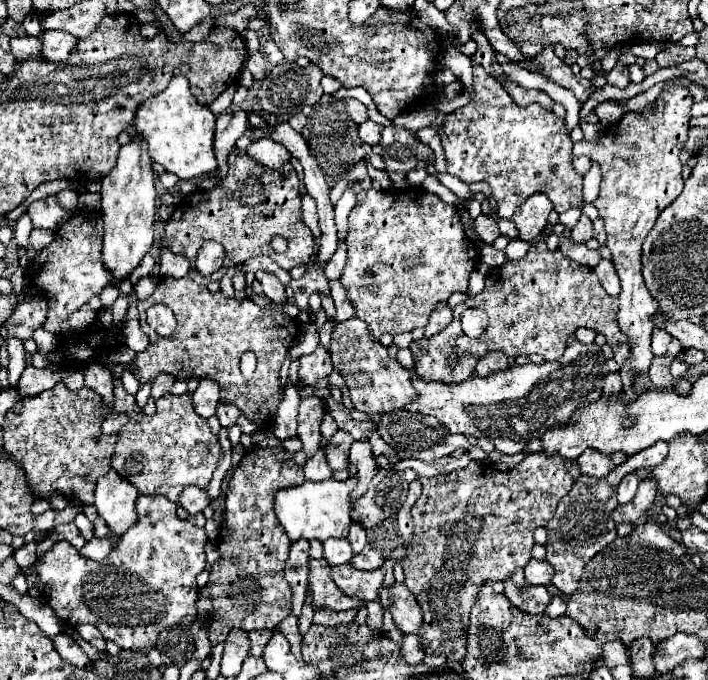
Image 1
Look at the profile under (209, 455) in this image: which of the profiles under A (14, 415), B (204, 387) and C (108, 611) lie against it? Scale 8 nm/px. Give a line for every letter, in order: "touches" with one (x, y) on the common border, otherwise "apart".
A: touches (113, 450)
B: touches (194, 409)
C: touches (158, 495)

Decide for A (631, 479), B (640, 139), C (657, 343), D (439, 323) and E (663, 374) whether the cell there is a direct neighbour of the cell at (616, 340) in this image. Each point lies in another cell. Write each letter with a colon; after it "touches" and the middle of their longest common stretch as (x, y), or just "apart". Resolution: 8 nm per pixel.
A: apart
B: touches (623, 333)
C: apart
D: touches (440, 331)
E: apart

